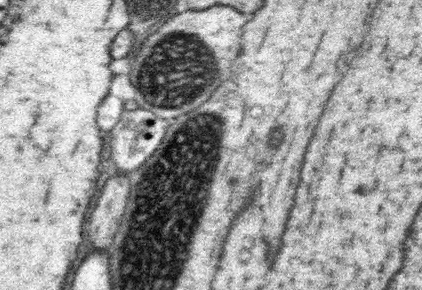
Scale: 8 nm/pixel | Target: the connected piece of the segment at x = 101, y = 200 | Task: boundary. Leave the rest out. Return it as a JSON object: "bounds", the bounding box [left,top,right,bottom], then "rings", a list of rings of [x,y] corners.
{"bounds":[88,173,132,250],"rings":[[[116,173],[102,186],[88,222],[88,238],[95,250],[107,250],[114,242],[132,188],[129,177]]]}

